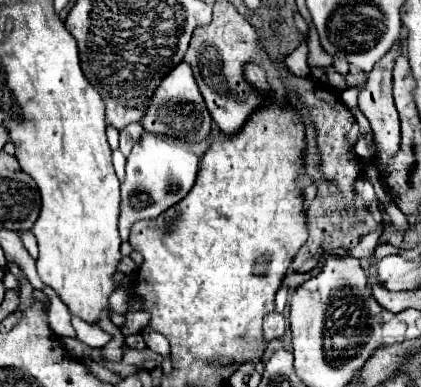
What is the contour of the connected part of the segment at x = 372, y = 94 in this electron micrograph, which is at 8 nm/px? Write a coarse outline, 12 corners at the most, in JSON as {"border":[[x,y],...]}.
{"border":[[400,40],[358,96],[386,164],[400,146],[392,68]]}

